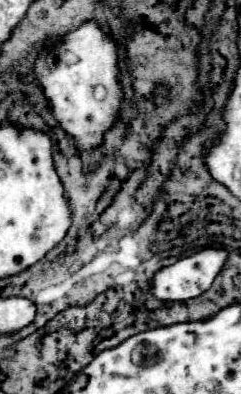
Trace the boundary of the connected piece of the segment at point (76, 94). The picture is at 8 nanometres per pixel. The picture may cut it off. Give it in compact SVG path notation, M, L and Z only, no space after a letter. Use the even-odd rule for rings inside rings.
M94 21L84 23L76 31L62 37L58 47L58 59L54 49L44 49L42 57L36 61L36 71L28 79L38 77L42 81L44 93L50 99L54 117L62 123L62 129L72 135L74 143L80 149L90 149L102 143L102 133L114 123L122 93L118 85L118 51L116 45L108 39L106 33L98 29ZM102 85L106 87L106 99L98 101L94 97L94 89Z

